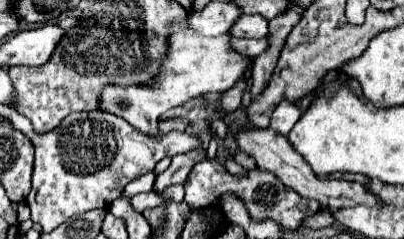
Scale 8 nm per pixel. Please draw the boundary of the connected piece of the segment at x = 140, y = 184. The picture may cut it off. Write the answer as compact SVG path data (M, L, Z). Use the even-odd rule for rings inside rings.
M149 171L149 173L145 173L145 175L141 175L139 179L133 179L127 187L125 187L125 193L123 195L129 195L129 197L133 197L133 195L137 195L137 193L147 193L147 191L151 191L153 189L153 183L155 183L155 173L153 171Z

